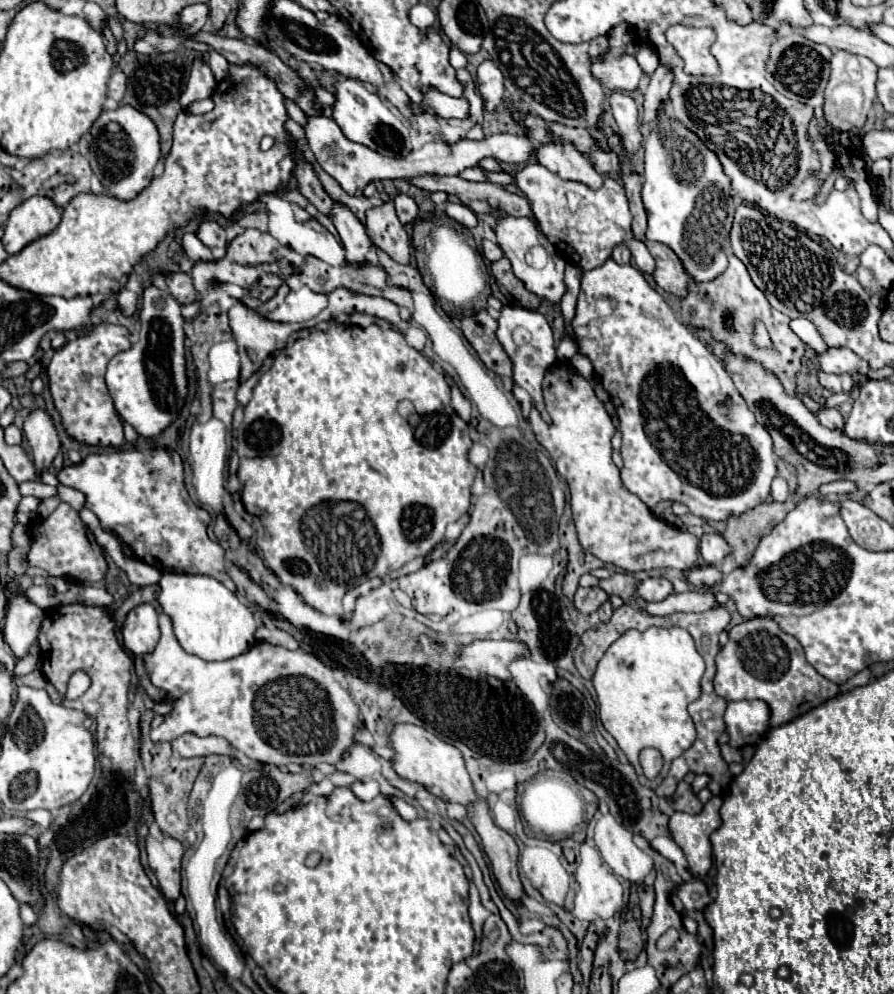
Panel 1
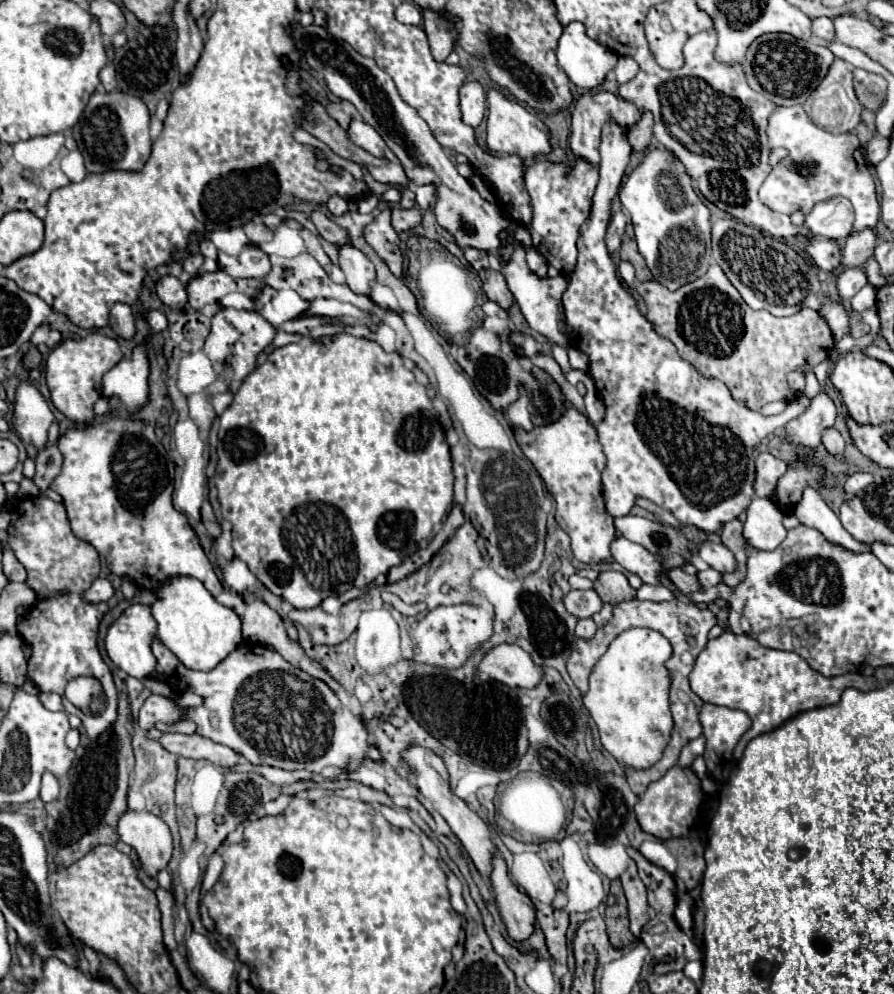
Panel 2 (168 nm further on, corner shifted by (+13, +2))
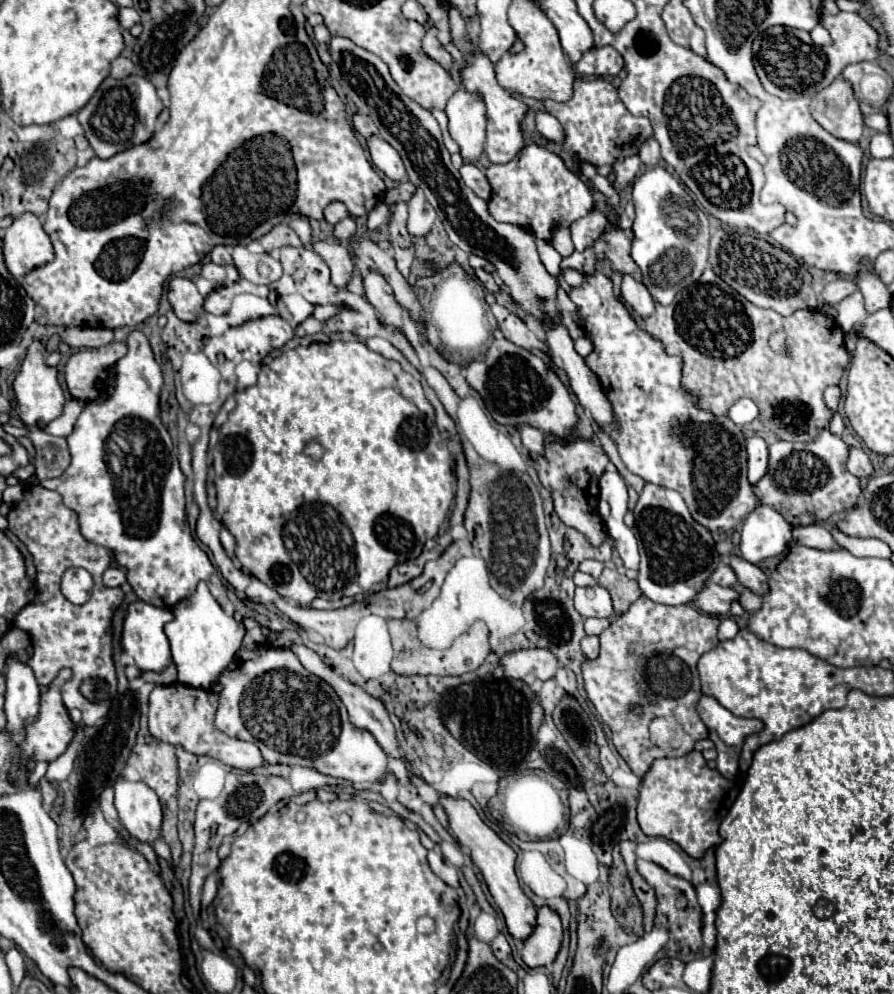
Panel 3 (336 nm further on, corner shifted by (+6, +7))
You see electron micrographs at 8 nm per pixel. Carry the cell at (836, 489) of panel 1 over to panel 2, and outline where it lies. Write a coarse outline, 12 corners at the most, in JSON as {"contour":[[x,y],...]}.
{"contour":[[854,473],[848,477],[846,493],[858,493],[868,487],[874,477],[870,473]]}

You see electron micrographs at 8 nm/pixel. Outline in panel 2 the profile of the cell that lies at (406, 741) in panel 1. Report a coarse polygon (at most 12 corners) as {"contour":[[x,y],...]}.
{"contour":[[408,747],[410,781],[444,817],[482,879],[496,845],[488,825],[452,793],[436,753]]}

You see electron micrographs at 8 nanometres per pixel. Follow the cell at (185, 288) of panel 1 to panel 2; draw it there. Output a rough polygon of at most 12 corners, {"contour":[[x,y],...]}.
{"contour":[[172,275],[156,283],[166,307],[184,309],[186,287]]}

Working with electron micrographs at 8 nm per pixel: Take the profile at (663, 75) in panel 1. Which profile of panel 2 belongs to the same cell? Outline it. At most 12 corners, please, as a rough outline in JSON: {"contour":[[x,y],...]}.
{"contour":[[642,113],[630,127],[632,151],[644,153],[652,143],[652,115]]}

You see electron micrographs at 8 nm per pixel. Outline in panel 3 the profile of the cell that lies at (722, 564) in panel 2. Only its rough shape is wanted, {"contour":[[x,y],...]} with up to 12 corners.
{"contour":[[729,554],[727,564],[739,582],[757,594],[767,590],[767,576],[757,564]]}

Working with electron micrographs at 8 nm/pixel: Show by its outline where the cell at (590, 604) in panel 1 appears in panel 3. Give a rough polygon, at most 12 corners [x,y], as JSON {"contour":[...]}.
{"contour":[[577,588],[575,608],[583,618],[613,614],[605,588]]}

